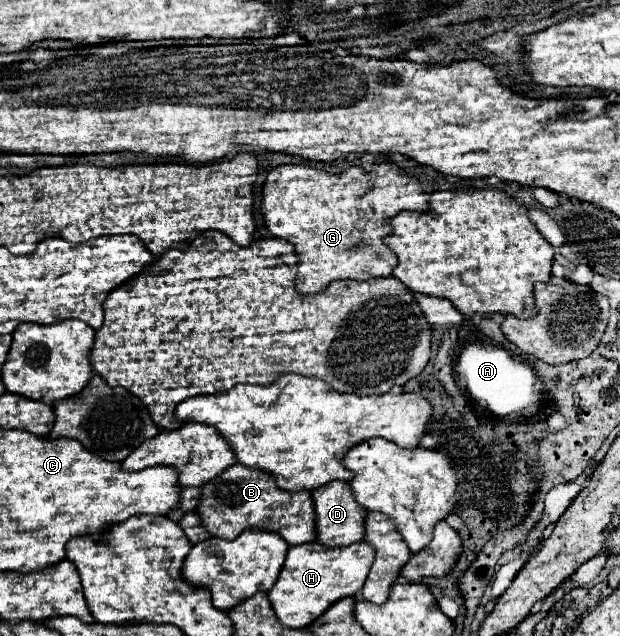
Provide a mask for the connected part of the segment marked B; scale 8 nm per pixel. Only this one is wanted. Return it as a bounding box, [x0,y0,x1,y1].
[197,464,315,544]

